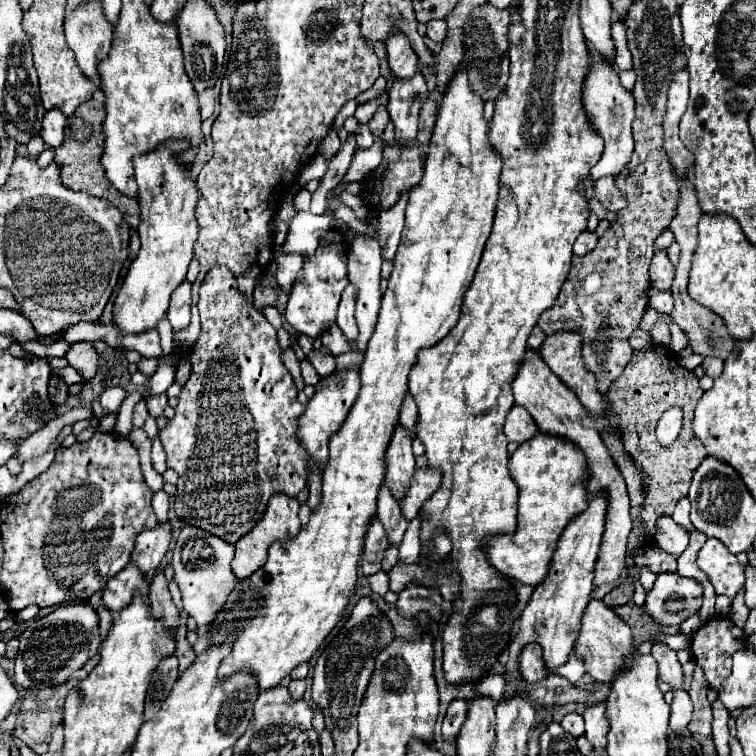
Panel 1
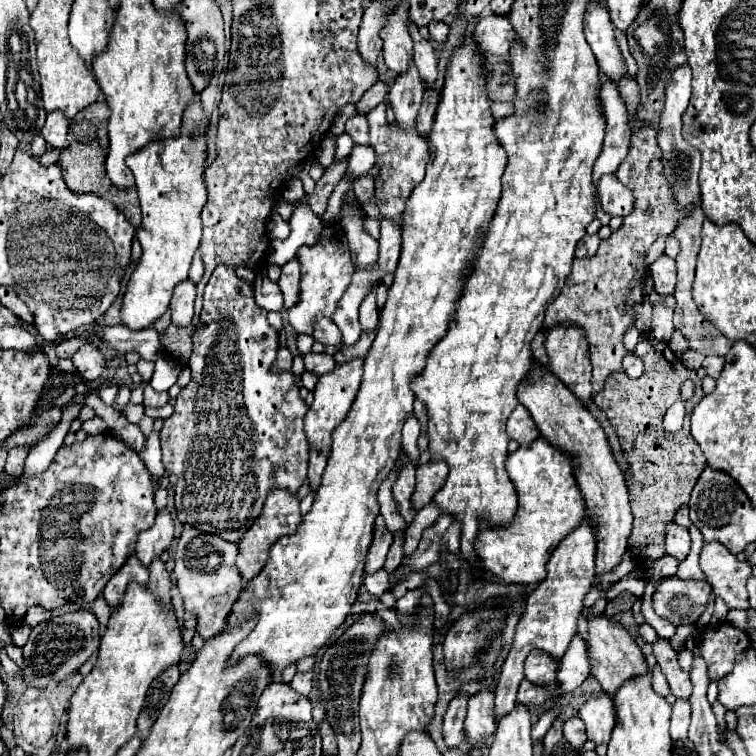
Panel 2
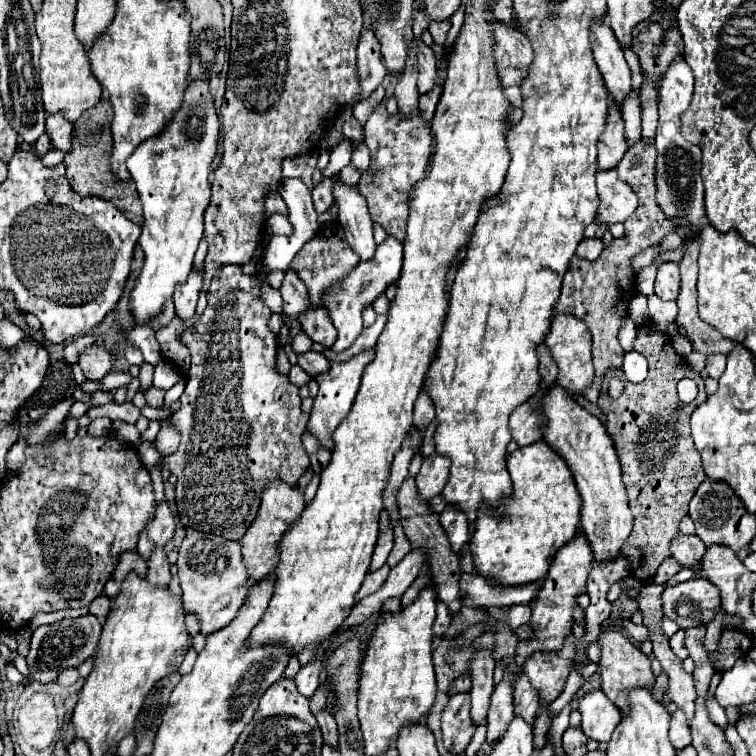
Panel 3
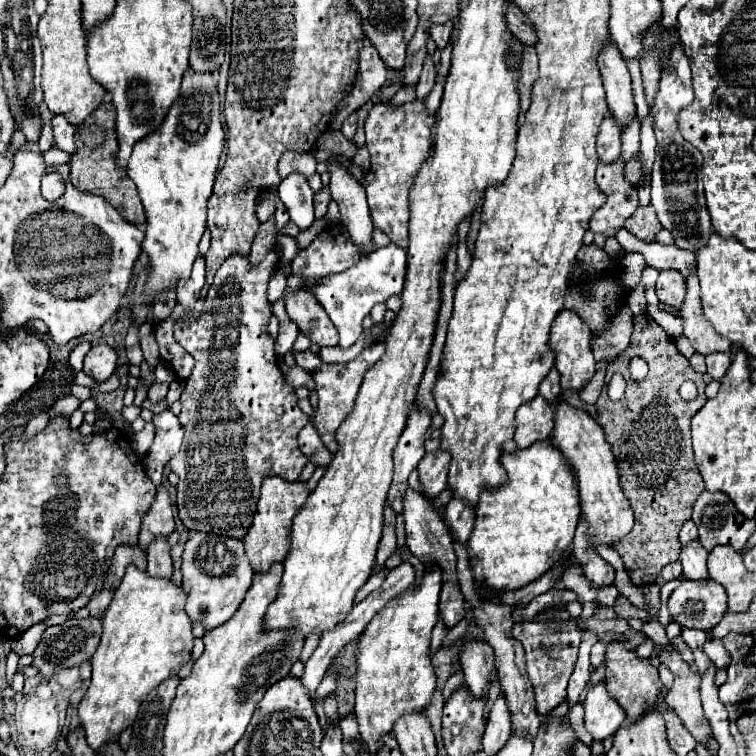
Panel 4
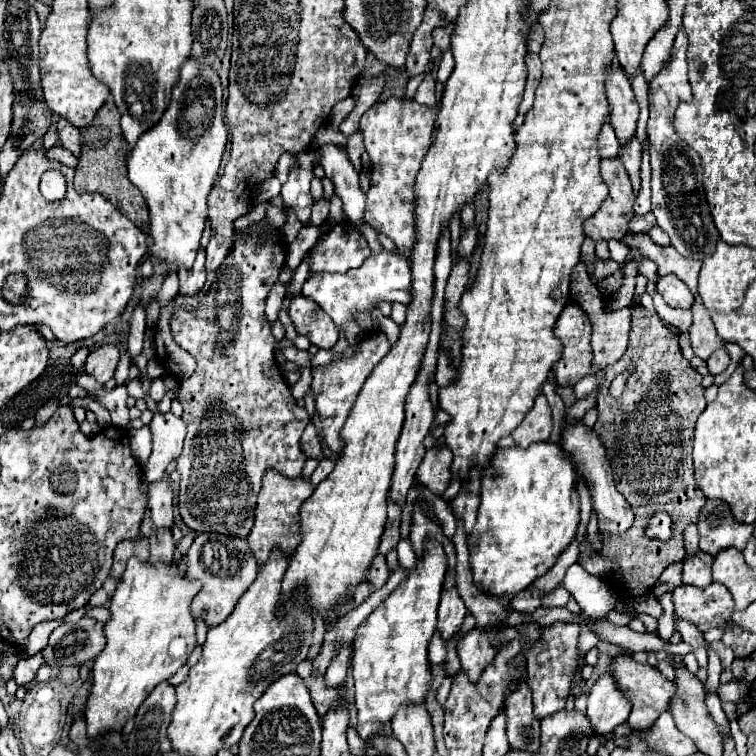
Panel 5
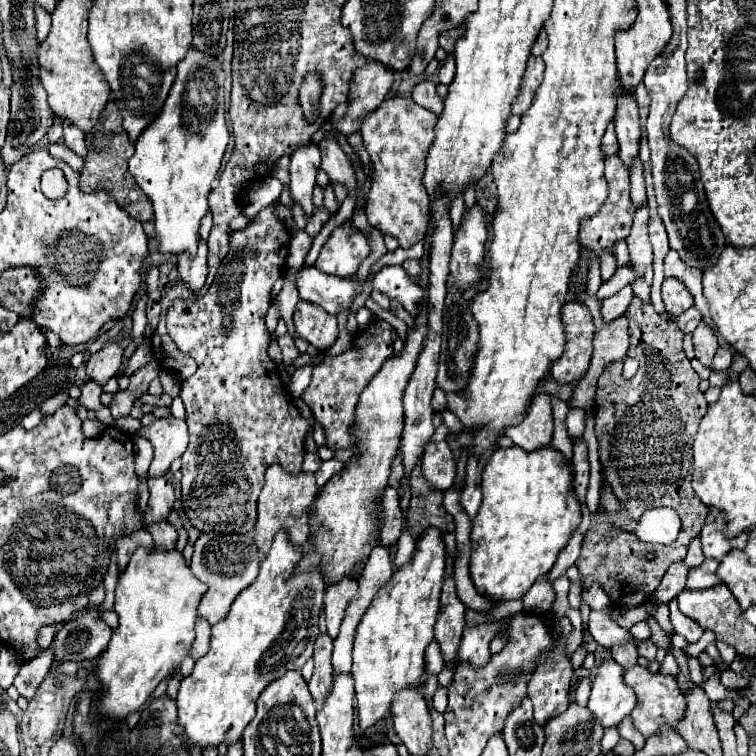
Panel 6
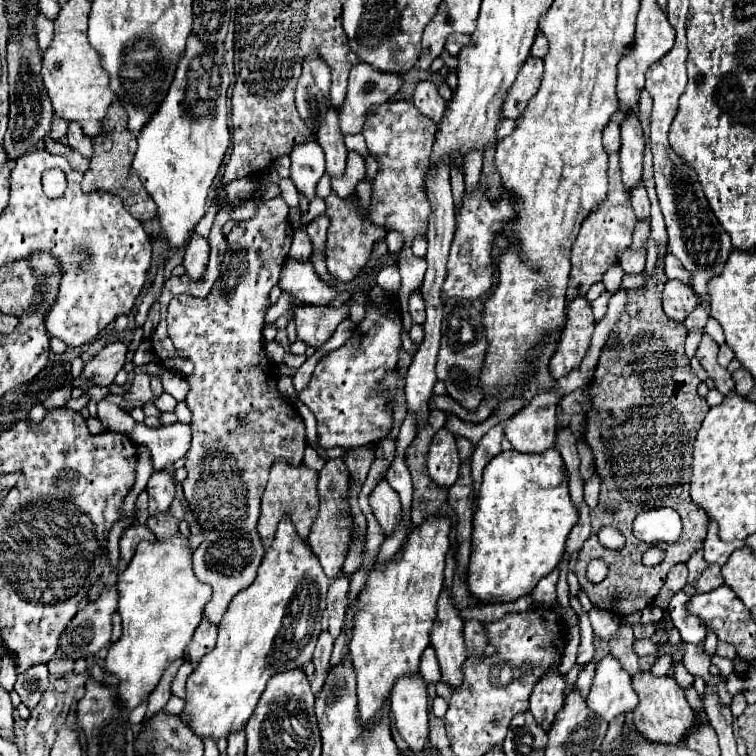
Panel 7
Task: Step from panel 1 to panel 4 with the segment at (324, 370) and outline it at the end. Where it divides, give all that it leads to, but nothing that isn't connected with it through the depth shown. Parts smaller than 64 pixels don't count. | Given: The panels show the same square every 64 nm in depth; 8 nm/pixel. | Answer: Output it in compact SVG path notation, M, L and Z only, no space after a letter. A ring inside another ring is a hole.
M310 350L298 352L298 354L294 354L294 358L296 358L296 364L298 364L300 368L304 368L306 372L314 372L314 370L320 368L320 364L322 364L322 358L320 358L318 354L312 354Z

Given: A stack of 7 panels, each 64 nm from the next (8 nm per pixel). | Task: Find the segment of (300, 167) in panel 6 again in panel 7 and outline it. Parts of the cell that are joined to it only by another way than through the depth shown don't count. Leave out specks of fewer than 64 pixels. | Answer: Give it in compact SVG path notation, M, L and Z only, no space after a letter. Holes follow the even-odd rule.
M308 140L300 146L294 146L290 160L292 160L290 178L298 194L300 196L316 194L316 182L324 174L324 152L320 150L320 144Z

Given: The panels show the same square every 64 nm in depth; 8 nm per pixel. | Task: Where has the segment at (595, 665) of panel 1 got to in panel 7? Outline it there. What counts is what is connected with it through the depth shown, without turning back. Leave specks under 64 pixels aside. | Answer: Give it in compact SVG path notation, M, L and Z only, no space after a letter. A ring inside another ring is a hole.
M638 672L632 676L632 688L636 690L640 702L634 710L634 724L642 736L650 742L678 744L688 728L694 724L694 712L684 698L684 690L672 676L652 676L650 672Z

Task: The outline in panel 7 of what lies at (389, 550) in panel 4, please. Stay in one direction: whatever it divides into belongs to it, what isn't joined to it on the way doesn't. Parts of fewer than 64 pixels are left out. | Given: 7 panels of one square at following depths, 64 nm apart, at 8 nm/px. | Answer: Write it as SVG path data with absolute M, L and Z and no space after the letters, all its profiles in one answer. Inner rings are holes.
M382 480L370 494L370 508L374 510L374 516L378 524L382 526L386 538L394 534L394 528L400 522L400 500L398 492L390 488L386 480Z

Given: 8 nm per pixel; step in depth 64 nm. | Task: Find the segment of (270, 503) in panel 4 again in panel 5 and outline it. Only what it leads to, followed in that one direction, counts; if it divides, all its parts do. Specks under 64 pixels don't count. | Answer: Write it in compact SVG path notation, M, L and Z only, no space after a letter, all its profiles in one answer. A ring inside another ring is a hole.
M266 472L262 490L258 494L258 506L256 506L256 518L254 518L254 528L248 534L248 546L252 550L252 556L256 558L258 566L264 566L272 554L272 550L280 550L284 554L292 554L300 542L298 534L298 510L300 504L310 498L314 492L310 480L304 478L286 478L278 472Z

